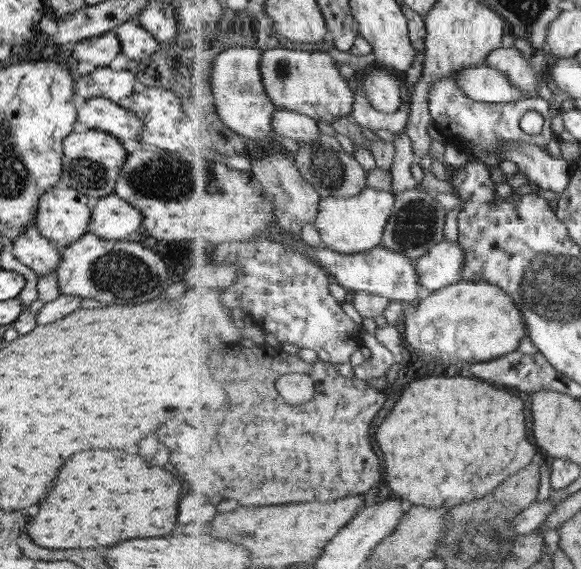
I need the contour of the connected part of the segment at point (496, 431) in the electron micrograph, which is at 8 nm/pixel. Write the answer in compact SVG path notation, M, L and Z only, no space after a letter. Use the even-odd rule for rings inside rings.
M452 373L447 376L435 374L426 378L420 378L419 380L416 379L404 387L399 397L400 399L375 431L376 441L383 453L383 464L385 465L385 474L387 475L386 482L394 497L401 498L402 500L406 499L410 504L416 506L431 508L447 507L452 509L460 504L473 502L475 499L490 495L502 482L530 466L542 454L542 451L536 451L536 447L528 439L526 424L528 423L528 414L530 413L526 413L526 400L524 397L501 386L500 389L494 389L497 386L486 381L482 383L482 381L478 377L456 377Z

